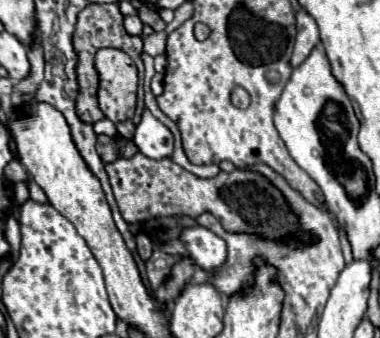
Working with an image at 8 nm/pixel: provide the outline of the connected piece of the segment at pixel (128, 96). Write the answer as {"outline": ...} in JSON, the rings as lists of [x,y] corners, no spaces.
{"outline":[[[100,49],[96,53],[100,73],[98,101],[108,119],[132,119],[136,111],[136,65],[120,49]]]}

